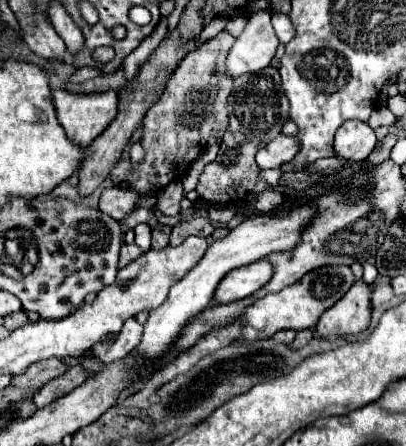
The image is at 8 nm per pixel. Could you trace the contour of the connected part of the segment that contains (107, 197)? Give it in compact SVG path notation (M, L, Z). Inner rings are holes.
M123 187L103 189L103 193L99 197L99 209L101 209L101 213L107 213L109 217L119 221L137 207L137 197L139 195L135 191L123 189Z

